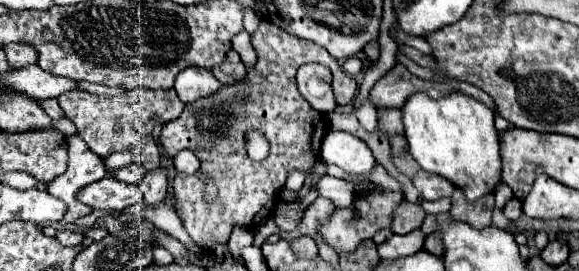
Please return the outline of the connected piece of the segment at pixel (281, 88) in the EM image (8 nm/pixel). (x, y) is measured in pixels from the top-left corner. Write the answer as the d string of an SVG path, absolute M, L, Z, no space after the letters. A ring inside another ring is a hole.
M262 20L258 30L252 34L252 46L258 54L258 60L254 66L246 68L246 76L242 82L222 86L216 94L206 96L194 104L186 104L184 112L176 118L170 120L162 126L160 132L160 146L168 156L178 154L180 150L192 150L200 158L200 170L196 174L178 174L178 180L174 182L174 208L184 222L184 228L188 230L192 242L200 250L214 250L216 246L226 246L230 240L230 234L234 226L244 226L244 228L256 228L262 220L272 216L276 198L280 190L284 188L284 182L290 172L302 170L310 172L316 164L316 146L314 146L314 132L322 132L324 126L316 126L318 120L324 120L320 112L316 112L298 92L296 88L296 70L302 64L308 62L320 62L326 68L330 68L334 80L332 80L332 90L336 96L338 106L346 106L354 94L356 94L356 80L352 74L344 72L338 62L322 48L320 44L312 44L312 40L302 40L298 36L292 36L278 28L276 24L270 24L268 20ZM248 130L260 130L266 134L270 142L270 152L262 162L254 162L248 152L246 152L246 132ZM206 178L212 180L218 188L216 200L208 202L204 198L204 188L206 188Z

